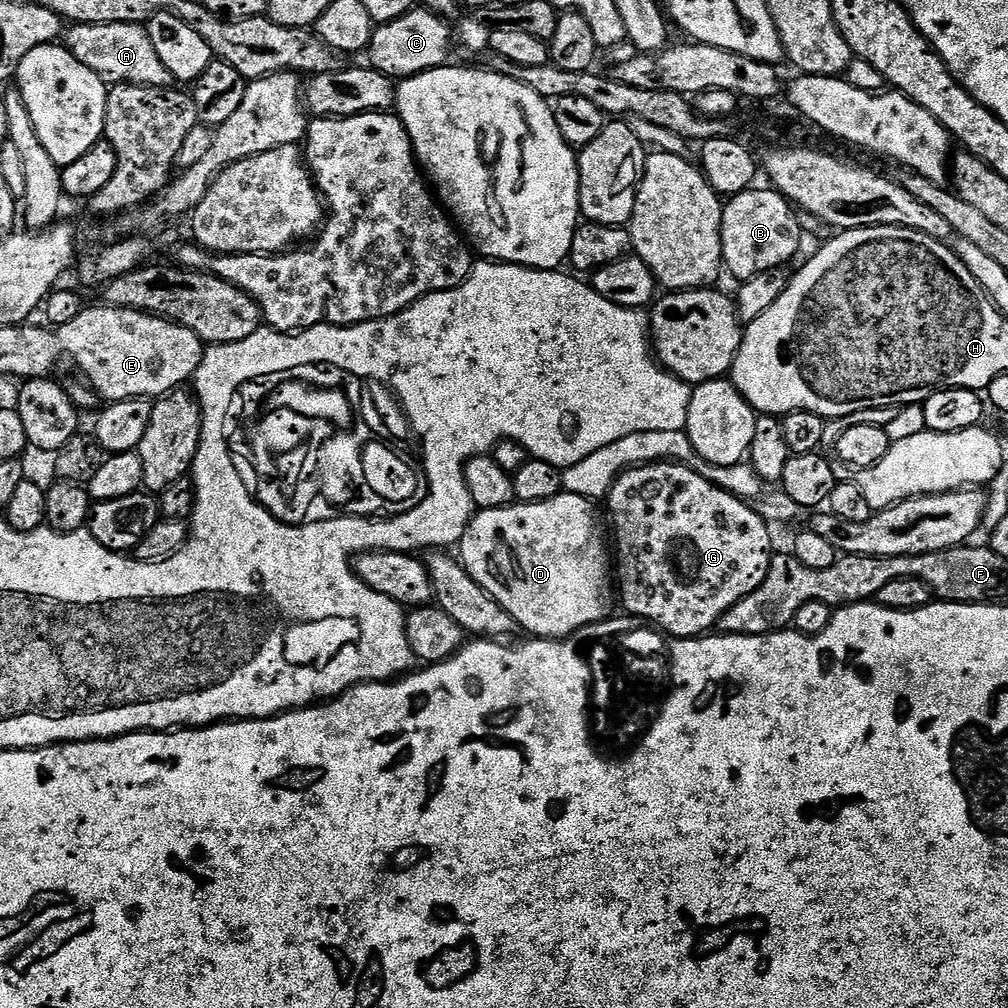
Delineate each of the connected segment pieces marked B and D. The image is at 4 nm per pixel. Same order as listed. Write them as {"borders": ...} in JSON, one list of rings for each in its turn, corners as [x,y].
{"borders":[[[[760,187],[739,192],[724,204],[720,231],[723,267],[736,282],[754,278],[754,274],[762,274],[762,270],[785,267],[789,263],[787,260],[800,248],[801,217],[779,192]]],[[[563,491],[560,495],[550,498],[546,502],[537,504],[522,504],[513,502],[507,508],[485,508],[477,511],[464,531],[464,536],[458,545],[458,559],[466,571],[486,590],[492,597],[503,606],[506,611],[516,620],[521,629],[524,628],[536,638],[567,638],[573,636],[578,630],[582,630],[591,624],[600,624],[613,615],[612,600],[614,604],[614,564],[610,559],[610,544],[604,541],[604,532],[596,525],[596,512],[593,501],[578,494]]]]}

